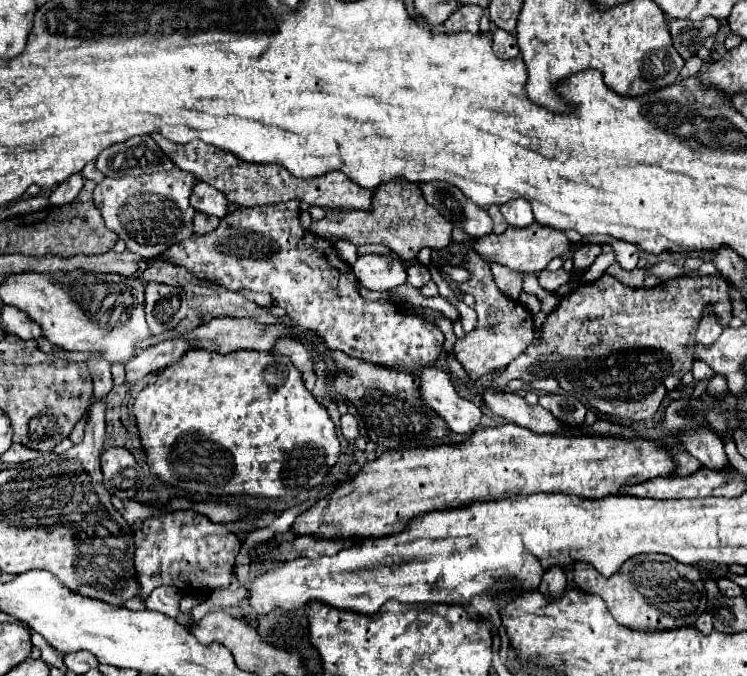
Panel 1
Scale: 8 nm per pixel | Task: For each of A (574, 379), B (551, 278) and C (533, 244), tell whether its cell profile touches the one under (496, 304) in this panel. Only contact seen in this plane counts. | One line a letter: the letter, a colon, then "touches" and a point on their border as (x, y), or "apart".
A: touches (524, 351)
B: apart
C: touches (480, 255)

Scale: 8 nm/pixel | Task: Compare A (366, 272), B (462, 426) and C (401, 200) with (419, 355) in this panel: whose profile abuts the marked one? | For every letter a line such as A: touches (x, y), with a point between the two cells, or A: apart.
A: touches (354, 275)
B: touches (425, 367)
C: touches (320, 236)

